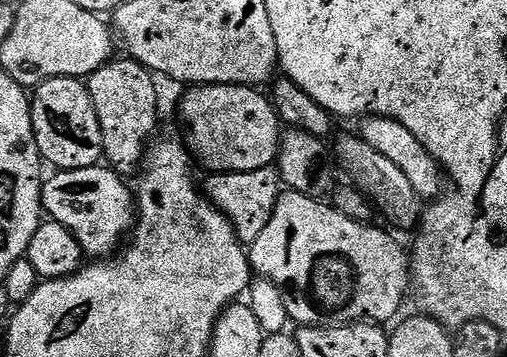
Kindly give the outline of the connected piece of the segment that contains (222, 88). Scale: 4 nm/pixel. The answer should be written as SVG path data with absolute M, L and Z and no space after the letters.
M196 85L188 88L187 93L183 97L183 117L187 120L187 133L191 136L189 140L190 148L193 150L194 156L204 165L205 168L211 169L215 173L240 173L241 171L257 171L258 169L272 168L279 160L279 144L283 138L285 129L279 119L279 112L275 110L275 106L271 103L271 98L266 92L260 91L258 88L250 85Z

